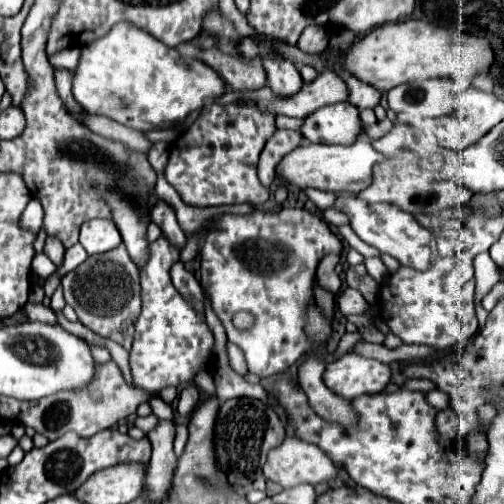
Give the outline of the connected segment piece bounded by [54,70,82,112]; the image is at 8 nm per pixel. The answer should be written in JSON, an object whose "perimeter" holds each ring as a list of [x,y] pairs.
{"perimeter":[[[56,70],[54,76],[56,76],[56,90],[58,90],[62,102],[66,104],[66,108],[68,108],[70,112],[72,112],[72,110],[82,110],[82,108],[78,106],[78,102],[72,98],[72,92],[70,92],[70,86],[72,86],[72,74],[66,72],[66,70]]]}

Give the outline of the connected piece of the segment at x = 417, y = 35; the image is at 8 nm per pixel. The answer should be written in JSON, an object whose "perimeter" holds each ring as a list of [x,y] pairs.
{"perimeter":[[[426,20],[384,24],[356,42],[344,56],[344,68],[376,90],[384,92],[412,80],[424,78],[466,78],[488,74],[494,64],[494,50],[488,40],[474,34],[456,34]]]}

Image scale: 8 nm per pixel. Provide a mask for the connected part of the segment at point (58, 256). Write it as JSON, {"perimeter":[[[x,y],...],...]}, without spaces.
{"perimeter":[[[46,238],[46,246],[44,246],[44,254],[48,254],[48,258],[56,264],[62,266],[64,262],[64,246],[60,246],[60,242],[56,242],[56,238]]]}

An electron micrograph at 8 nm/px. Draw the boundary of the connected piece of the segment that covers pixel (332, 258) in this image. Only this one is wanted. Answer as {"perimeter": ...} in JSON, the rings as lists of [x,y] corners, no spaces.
{"perimeter":[[[326,254],[322,260],[320,260],[320,264],[318,264],[318,282],[324,286],[324,288],[328,288],[328,290],[332,290],[334,294],[338,294],[338,290],[340,290],[340,276],[334,272],[334,268],[336,268],[336,264],[340,262],[340,256],[338,254]]]}

